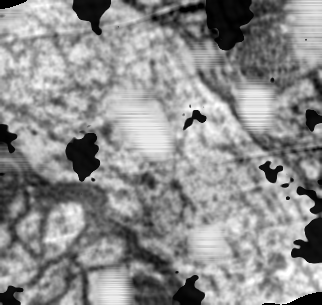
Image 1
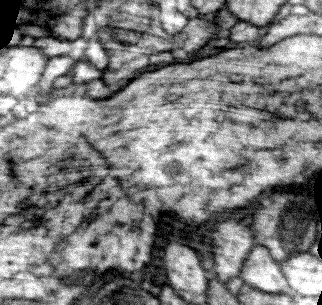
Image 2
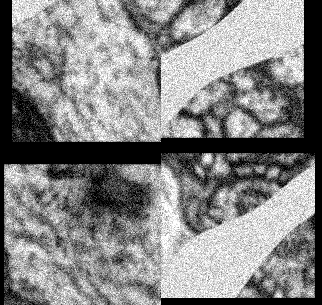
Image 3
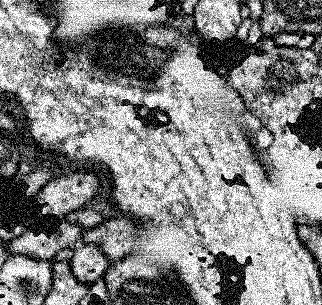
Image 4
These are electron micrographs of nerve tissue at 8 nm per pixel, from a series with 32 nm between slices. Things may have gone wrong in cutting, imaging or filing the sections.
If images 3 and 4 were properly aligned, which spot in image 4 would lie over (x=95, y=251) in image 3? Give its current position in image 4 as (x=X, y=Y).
(x=111, y=103)

